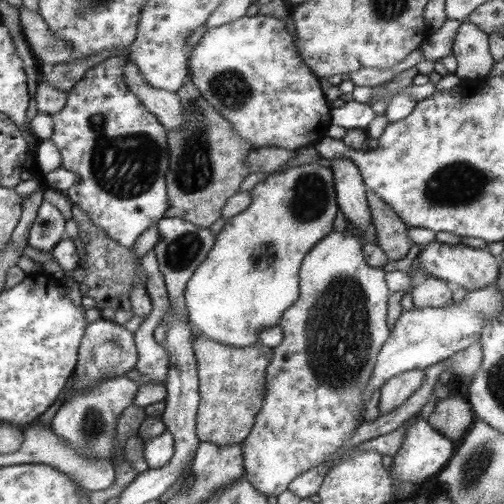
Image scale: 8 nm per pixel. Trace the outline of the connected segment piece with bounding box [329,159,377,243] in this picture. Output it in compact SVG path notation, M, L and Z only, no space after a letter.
M332 159L330 169L336 180L337 203L340 204L345 220L363 232L372 243L377 242L377 230L372 223L372 213L366 200L365 180L360 168L352 159Z

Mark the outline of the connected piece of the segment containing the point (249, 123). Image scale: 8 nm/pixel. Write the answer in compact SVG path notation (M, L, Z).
M270 15L243 16L218 28L207 29L201 41L189 50L189 72L201 94L230 120L238 135L255 148L271 147L288 151L318 144L330 126L330 108L318 78L308 70L305 59L296 52L295 42L281 19Z

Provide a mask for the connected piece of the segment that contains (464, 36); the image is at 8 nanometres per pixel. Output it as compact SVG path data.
M468 19L461 22L452 48L452 56L457 58L454 74L459 79L486 77L496 64L489 49L489 34Z

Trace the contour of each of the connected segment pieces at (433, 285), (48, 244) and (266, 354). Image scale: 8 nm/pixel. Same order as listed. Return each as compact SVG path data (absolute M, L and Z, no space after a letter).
M429 277L423 284L415 285L411 293L413 305L419 308L444 308L453 304L452 285L438 278Z
M45 201L40 205L36 220L31 226L28 244L42 252L52 252L54 246L66 236L67 223L60 210Z
M193 330L194 358L196 358L199 378L199 407L197 410L197 435L201 443L216 443L218 446L241 444L251 434L256 413L262 407L265 391L265 370L272 358L272 349L258 340L250 346L235 347L216 342Z

